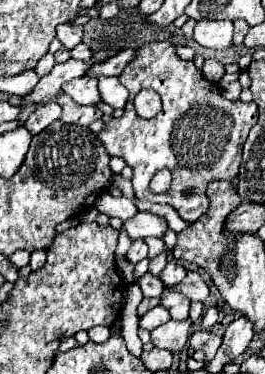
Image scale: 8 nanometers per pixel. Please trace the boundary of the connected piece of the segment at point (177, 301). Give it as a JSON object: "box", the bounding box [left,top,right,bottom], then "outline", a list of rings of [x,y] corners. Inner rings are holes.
{"box":[161,291,189,319],"outline":[[[165,291],[161,295],[161,305],[169,311],[171,319],[187,319],[189,317],[189,299],[181,291]]]}

